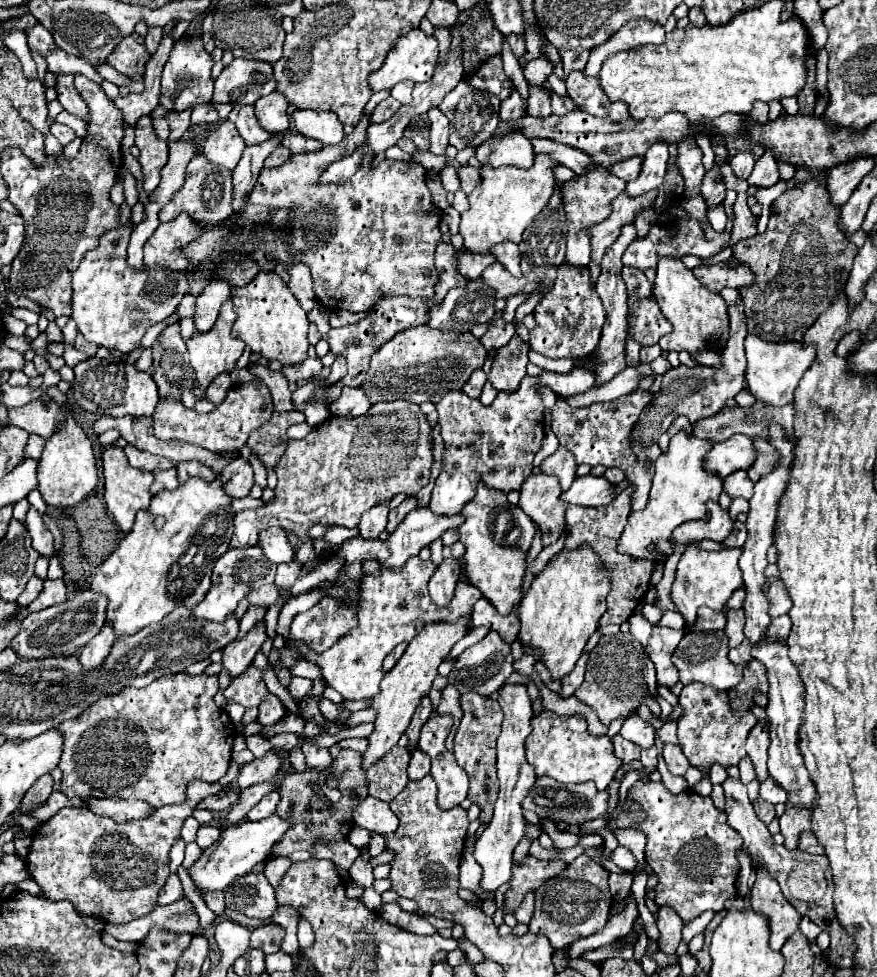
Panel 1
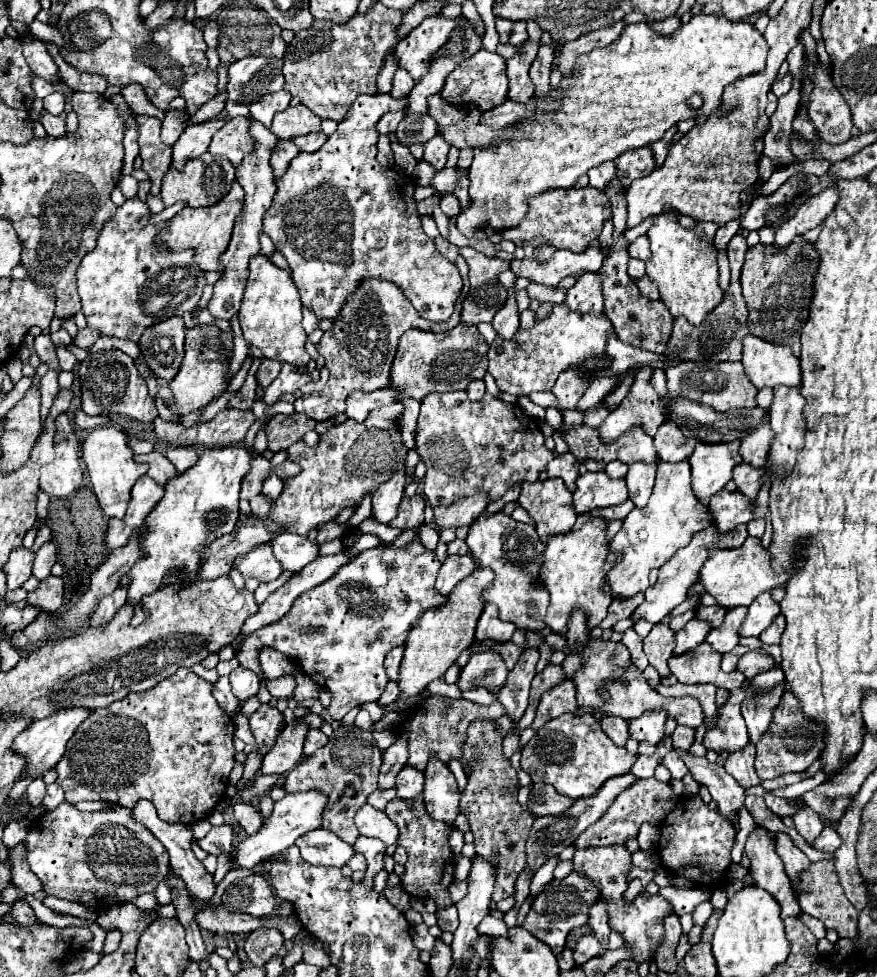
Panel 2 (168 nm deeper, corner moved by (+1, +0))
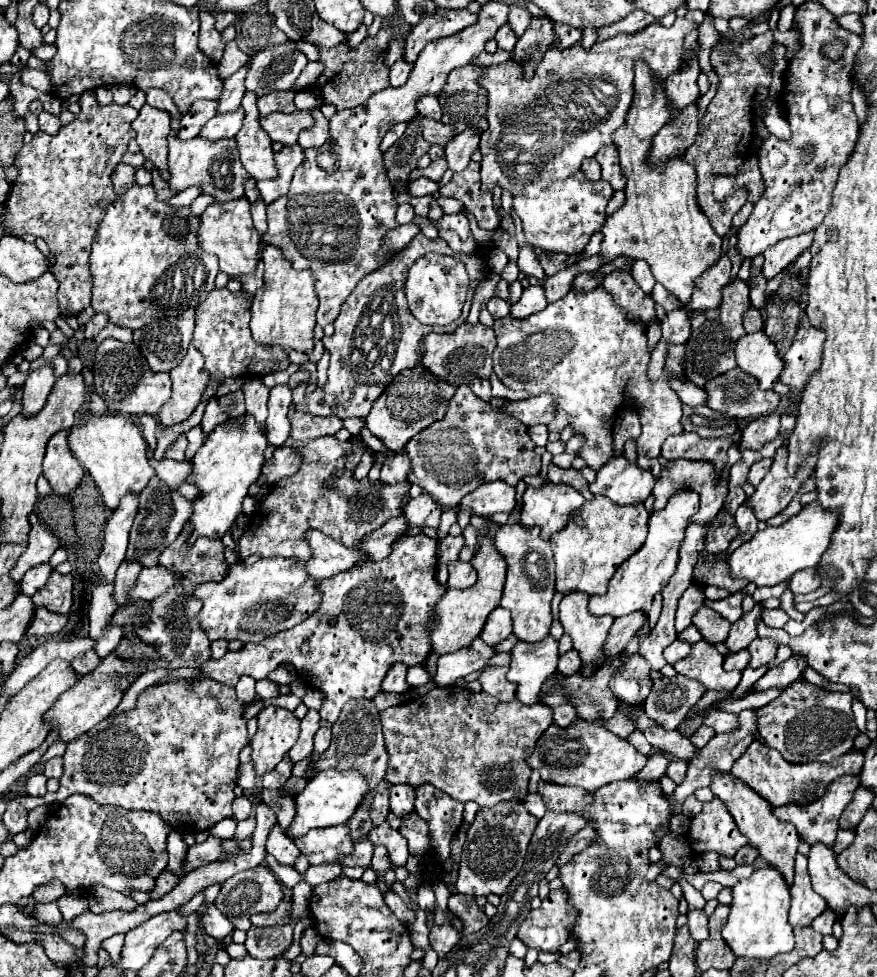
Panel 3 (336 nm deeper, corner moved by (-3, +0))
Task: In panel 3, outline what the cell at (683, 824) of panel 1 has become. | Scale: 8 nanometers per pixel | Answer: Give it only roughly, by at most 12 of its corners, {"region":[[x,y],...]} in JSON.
{"region":[[720,798],[690,820],[694,852],[734,856],[750,840]]}

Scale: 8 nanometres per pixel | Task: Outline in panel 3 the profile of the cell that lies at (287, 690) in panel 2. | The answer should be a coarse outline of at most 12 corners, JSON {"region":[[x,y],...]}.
{"region":[[262,678],[256,694],[262,700],[278,696],[278,684]]}

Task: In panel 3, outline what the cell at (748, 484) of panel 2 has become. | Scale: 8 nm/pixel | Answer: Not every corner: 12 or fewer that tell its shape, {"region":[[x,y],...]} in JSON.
{"region":[[772,458],[756,462],[750,468],[748,482],[758,486],[768,474]]}

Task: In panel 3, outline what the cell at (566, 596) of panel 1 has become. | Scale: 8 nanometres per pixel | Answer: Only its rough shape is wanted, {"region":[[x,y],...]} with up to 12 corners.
{"region":[[584,502],[550,540],[556,590],[604,594],[642,548],[642,502]]}

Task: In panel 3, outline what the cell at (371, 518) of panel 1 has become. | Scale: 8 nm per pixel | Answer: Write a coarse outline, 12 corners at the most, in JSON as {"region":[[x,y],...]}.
{"region":[[398,450],[386,458],[380,480],[384,484],[406,482],[408,454]]}

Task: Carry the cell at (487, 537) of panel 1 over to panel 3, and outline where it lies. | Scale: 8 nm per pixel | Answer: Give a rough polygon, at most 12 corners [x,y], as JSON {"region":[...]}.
{"region":[[540,528],[494,536],[508,562],[500,606],[514,634],[540,642],[552,624],[554,560]]}

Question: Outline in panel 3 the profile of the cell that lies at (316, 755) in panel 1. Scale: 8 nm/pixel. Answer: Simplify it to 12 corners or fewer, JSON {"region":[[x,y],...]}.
{"region":[[330,728],[314,736],[314,752],[322,754],[330,746]]}

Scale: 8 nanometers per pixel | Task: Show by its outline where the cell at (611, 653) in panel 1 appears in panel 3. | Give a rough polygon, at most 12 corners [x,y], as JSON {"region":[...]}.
{"region":[[570,592],[560,602],[560,622],[586,662],[600,656],[614,620],[588,612],[588,594]]}

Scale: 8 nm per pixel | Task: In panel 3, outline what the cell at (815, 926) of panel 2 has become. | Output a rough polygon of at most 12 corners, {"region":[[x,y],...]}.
{"region":[[830,910],[822,912],[812,928],[822,936],[832,934],[836,916]]}

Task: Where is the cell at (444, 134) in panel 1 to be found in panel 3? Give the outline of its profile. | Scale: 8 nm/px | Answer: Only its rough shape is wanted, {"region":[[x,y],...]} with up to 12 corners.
{"region":[[446,158],[434,160],[428,168],[416,168],[410,174],[414,178],[424,177],[438,182],[448,170]]}

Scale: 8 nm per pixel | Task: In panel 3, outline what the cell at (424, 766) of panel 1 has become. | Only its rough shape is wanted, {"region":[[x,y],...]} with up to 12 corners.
{"region":[[390,786],[390,810],[404,818],[412,812],[414,788]]}

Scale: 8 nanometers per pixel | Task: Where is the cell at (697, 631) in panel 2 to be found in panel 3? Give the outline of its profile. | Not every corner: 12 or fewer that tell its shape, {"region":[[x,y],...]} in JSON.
{"region":[[674,640],[664,648],[668,664],[676,664],[690,652],[690,644]]}

